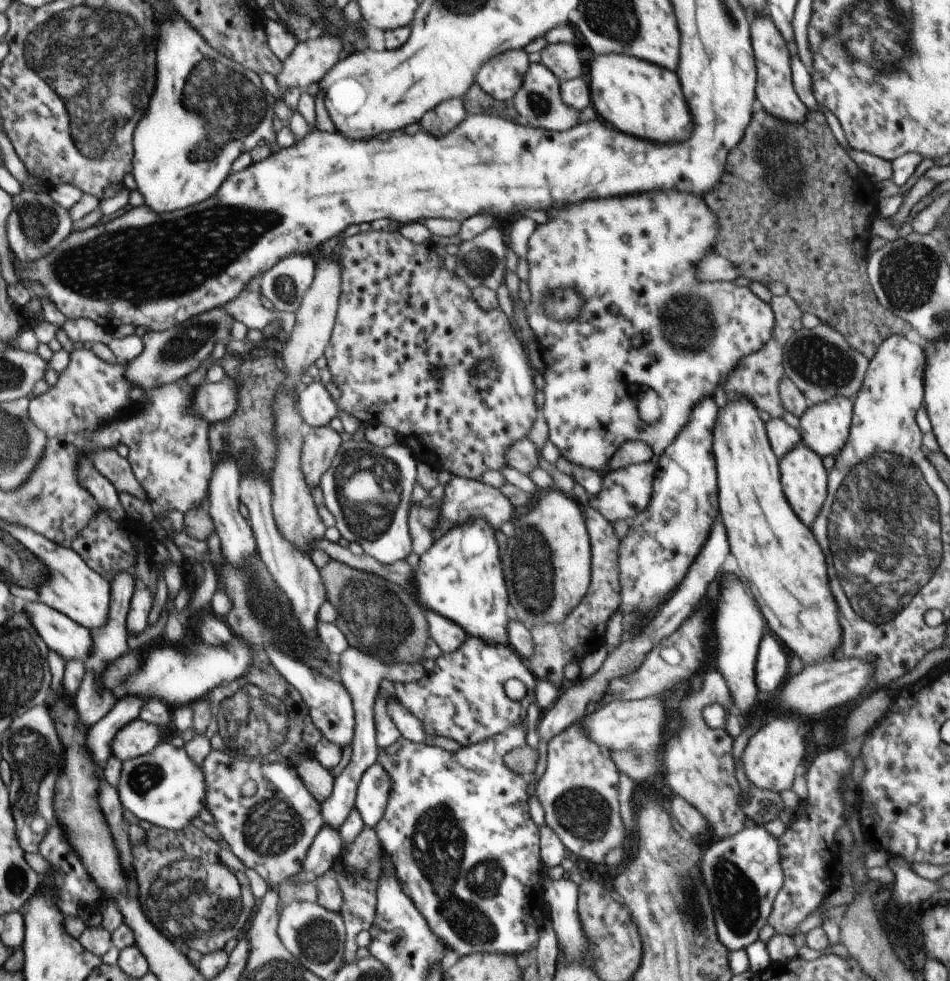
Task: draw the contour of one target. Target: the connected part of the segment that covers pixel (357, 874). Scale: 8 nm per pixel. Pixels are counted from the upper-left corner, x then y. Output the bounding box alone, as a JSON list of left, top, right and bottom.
[331,825,382,964]

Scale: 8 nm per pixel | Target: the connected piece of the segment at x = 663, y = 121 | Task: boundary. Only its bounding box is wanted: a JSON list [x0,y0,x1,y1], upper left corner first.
[585,54,690,142]

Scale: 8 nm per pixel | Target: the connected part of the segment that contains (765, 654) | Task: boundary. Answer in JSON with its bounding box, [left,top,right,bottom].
[754,636,788,694]

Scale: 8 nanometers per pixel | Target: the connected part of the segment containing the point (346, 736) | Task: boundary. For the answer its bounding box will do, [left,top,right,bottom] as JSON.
[262,644,356,749]

